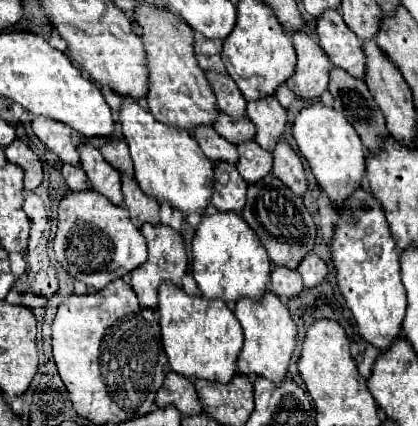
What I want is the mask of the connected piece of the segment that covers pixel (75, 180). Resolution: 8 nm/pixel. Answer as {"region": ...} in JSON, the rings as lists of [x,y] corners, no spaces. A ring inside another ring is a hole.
{"region":[[[62,165],[62,177],[70,189],[88,189],[88,177],[80,165]]]}

